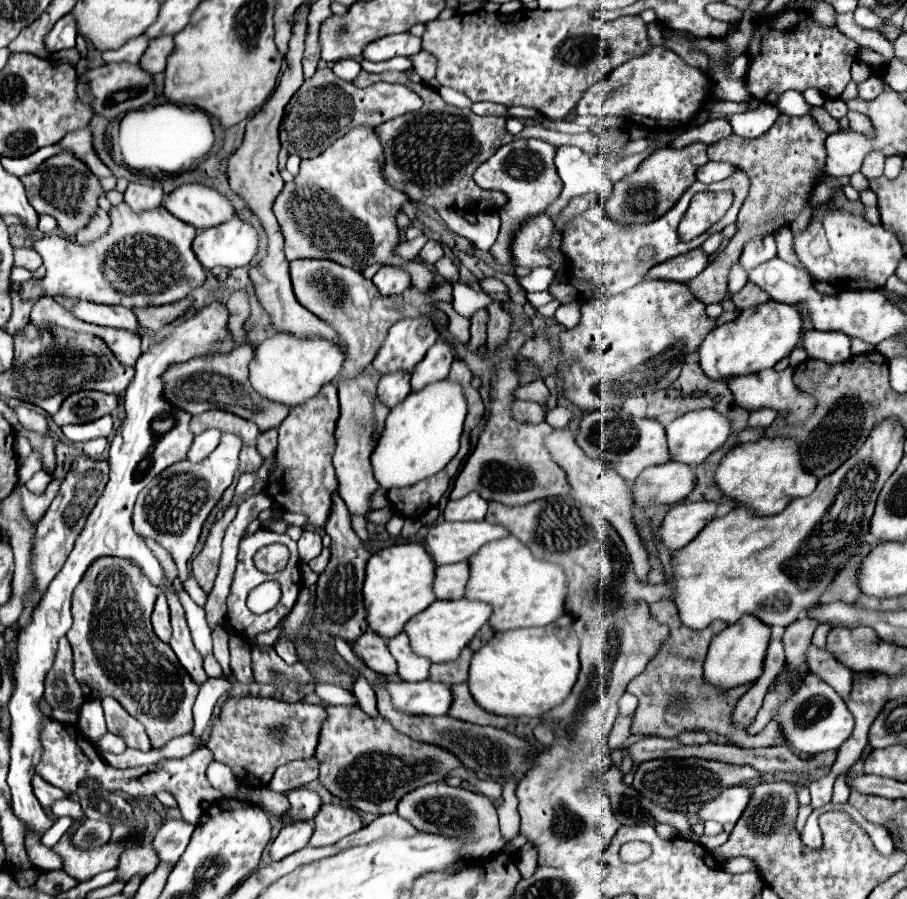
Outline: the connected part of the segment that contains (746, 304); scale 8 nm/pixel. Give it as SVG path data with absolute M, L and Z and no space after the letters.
M747 282L737 294L731 296L731 302L735 304L737 310L745 310L745 308L753 308L753 306L769 302L769 294L765 294L759 286Z

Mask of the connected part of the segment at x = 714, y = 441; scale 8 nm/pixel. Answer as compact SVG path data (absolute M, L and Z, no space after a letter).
M703 408L703 410L693 410L693 412L679 416L665 430L667 430L671 458L677 462L697 466L711 452L715 452L717 448L721 448L727 442L727 436L731 434L731 420L727 420L727 416L719 416L719 412L715 412L713 408Z

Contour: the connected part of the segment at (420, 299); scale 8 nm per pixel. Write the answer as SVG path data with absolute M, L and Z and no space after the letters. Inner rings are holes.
M293 260L291 262L291 282L297 300L315 316L325 320L347 344L347 368L343 370L343 378L355 378L361 374L375 358L381 348L389 328L401 318L413 318L421 314L433 312L433 304L439 300L451 302L451 286L439 282L439 288L433 292L415 292L411 286L399 296L381 296L375 284L363 278L353 268L335 264L333 260ZM413 304L413 308L411 308Z

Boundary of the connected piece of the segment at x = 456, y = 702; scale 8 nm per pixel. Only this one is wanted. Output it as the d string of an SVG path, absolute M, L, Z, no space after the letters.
M455 684L451 686L453 690L453 704L449 714L457 720L465 720L465 722L473 722L479 726L497 726L497 728L507 728L509 724L513 724L513 718L507 716L497 716L491 714L487 710L483 710L471 696L469 686L467 684Z

